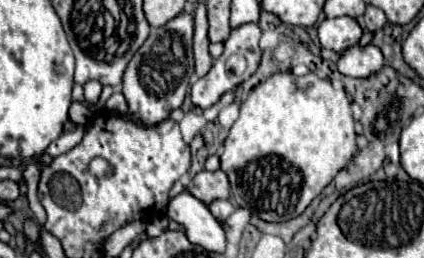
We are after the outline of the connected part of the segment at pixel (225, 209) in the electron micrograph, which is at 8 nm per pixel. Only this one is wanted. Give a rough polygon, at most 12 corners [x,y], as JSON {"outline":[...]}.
{"outline":[[228,199],[210,203],[210,211],[218,221],[234,213],[234,205]]}

